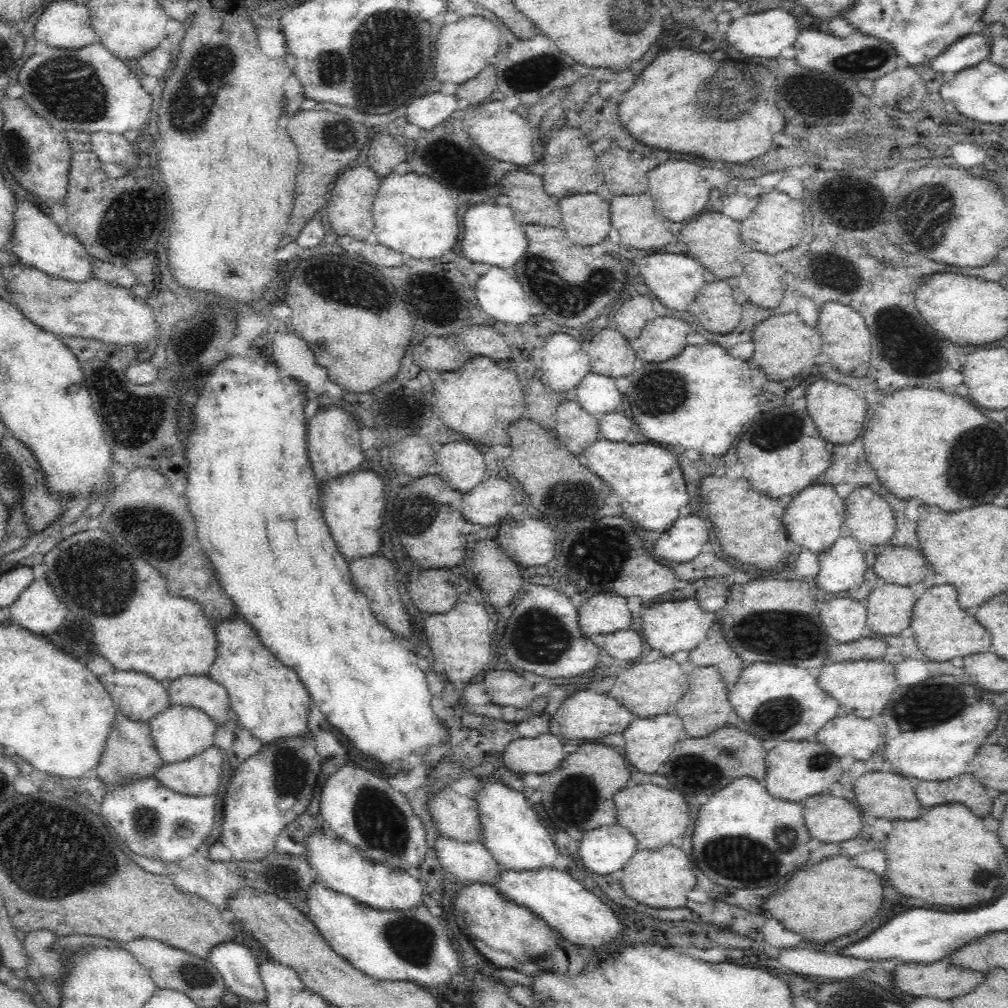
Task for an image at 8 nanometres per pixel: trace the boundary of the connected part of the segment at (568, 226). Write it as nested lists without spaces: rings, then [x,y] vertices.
[[[578,193],[557,200],[561,212],[559,227],[577,245],[602,242],[611,229],[610,201],[596,193]]]

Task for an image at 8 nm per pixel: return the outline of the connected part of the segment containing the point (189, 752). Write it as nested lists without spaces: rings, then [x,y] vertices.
[[[170,704],[164,712],[150,718],[148,724],[151,728],[151,736],[154,746],[162,759],[163,764],[172,764],[188,760],[206,748],[210,748],[214,742],[214,721],[203,710],[184,704]]]

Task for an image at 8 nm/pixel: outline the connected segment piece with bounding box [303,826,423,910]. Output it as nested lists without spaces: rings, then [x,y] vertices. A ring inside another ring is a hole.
[[[326,826],[308,832],[304,836],[304,847],[303,854],[310,861],[318,880],[340,894],[351,896],[360,904],[376,910],[404,910],[423,904],[423,888],[416,872],[392,869],[366,858],[357,848],[331,834]]]

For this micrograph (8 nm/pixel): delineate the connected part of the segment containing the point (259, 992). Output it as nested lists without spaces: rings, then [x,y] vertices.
[[[240,940],[216,944],[210,951],[208,961],[218,969],[227,989],[240,1000],[266,1002],[267,995],[258,970],[258,959],[252,956]]]

